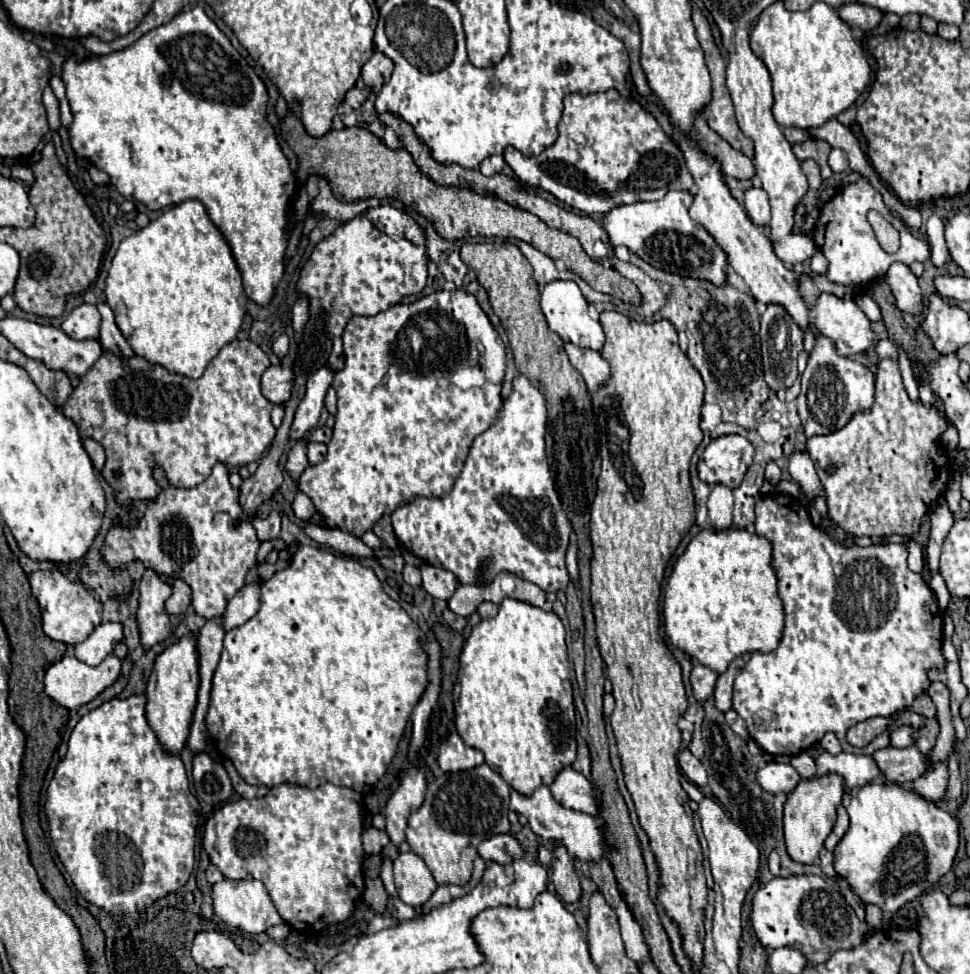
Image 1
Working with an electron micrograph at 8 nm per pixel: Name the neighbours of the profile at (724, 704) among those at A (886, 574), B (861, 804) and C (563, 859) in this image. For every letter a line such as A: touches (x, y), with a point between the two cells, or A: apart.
A: touches (733, 683)
B: apart
C: apart

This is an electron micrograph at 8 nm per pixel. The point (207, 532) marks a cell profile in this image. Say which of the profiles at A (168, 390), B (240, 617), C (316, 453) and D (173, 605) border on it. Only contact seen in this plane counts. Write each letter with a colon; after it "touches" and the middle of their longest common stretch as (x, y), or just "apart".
A: touches (202, 480)
B: touches (228, 600)
C: apart
D: touches (187, 584)

